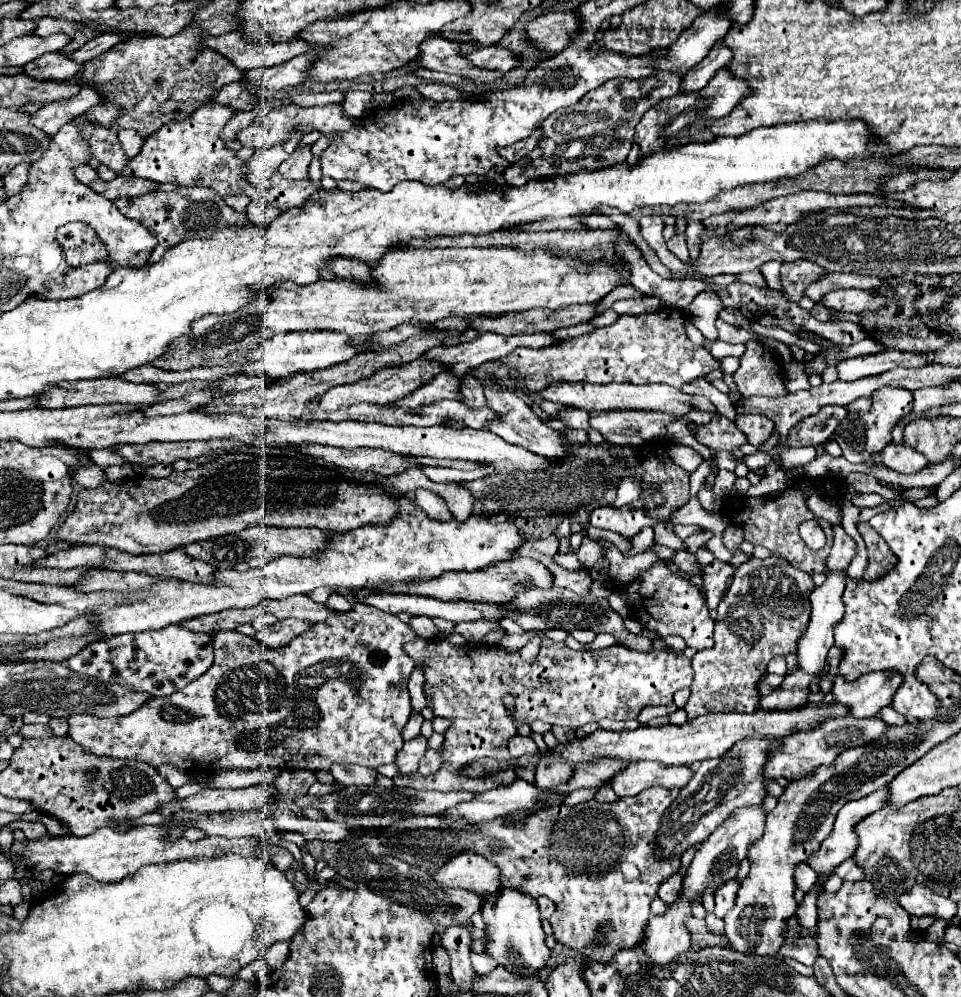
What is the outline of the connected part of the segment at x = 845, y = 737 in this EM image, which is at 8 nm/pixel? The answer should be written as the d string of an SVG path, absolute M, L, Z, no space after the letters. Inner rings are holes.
M835 718L825 722L823 726L811 730L811 732L797 732L791 734L783 740L779 740L777 748L771 748L771 756L765 762L765 778L769 780L777 780L777 778L787 778L787 780L795 780L801 778L805 774L809 774L811 770L815 770L821 764L831 764L839 752L853 748L853 746L863 746L875 738L879 738L883 732L887 730L887 724L881 722L879 718Z

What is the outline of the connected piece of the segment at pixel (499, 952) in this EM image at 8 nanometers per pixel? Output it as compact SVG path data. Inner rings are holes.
M503 888L495 898L489 898L481 910L485 922L485 954L503 966L511 974L525 978L541 974L541 970L549 968L551 950L545 946L545 932L541 928L539 906L535 898L525 896L523 892Z

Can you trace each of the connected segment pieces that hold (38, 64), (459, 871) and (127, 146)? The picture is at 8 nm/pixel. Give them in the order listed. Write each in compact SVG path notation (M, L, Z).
M53 52L53 54L45 54L39 56L37 60L29 62L23 68L23 74L35 78L35 80L73 80L75 76L79 76L83 64L77 64L73 60L69 60L63 52Z
M471 850L453 856L435 872L433 878L445 888L475 892L481 896L483 903L488 894L501 890L501 872L497 872L497 866Z
M119 130L119 142L121 142L121 148L123 148L125 156L133 158L133 156L137 156L141 152L143 138L133 130Z

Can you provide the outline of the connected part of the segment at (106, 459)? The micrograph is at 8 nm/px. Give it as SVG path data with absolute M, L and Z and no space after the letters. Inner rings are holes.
M105 448L105 450L93 450L91 452L91 458L95 460L95 464L99 464L103 470L107 466L113 466L113 464L127 464L128 461L121 456L117 456L117 452L113 452L113 448Z

